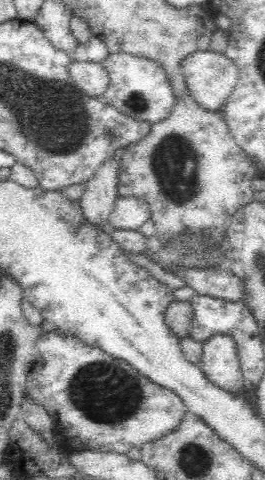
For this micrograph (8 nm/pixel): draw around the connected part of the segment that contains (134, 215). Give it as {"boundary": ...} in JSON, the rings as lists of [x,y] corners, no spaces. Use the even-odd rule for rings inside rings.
{"boundary":[[[121,196],[109,214],[107,227],[138,230],[149,218],[150,210],[143,200]]]}

